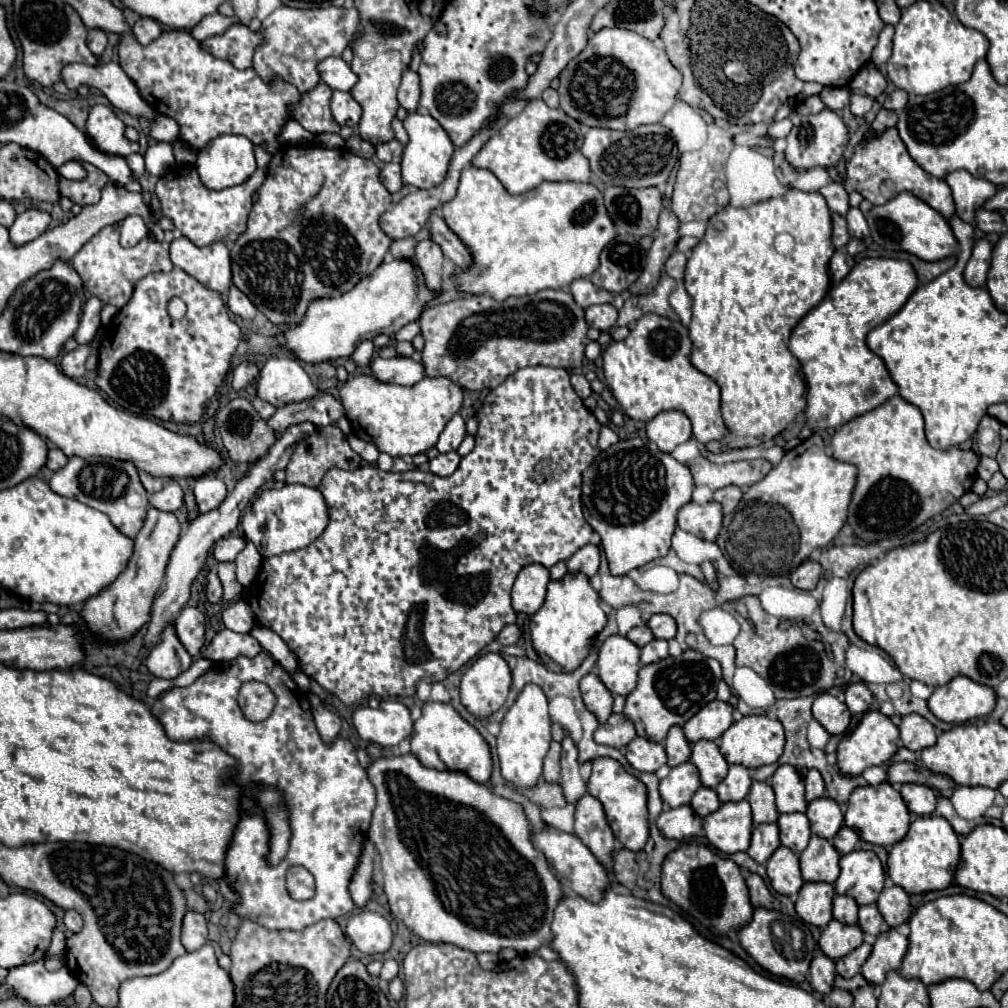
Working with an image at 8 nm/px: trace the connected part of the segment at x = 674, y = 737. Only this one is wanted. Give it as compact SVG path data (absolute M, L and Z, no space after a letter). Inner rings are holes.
M679 725L671 727L665 739L665 751L667 751L667 765L675 767L681 765L685 761L689 761L691 757L691 745L683 735L683 729Z

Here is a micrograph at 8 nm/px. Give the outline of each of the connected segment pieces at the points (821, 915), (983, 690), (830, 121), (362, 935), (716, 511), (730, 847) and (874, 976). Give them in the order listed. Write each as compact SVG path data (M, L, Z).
M805 883L799 891L795 909L797 915L815 927L825 927L831 919L831 901L835 897L833 885L821 885L821 883Z
M963 675L951 679L947 685L937 687L933 691L933 695L927 699L927 705L933 711L933 715L941 721L947 721L947 723L965 723L975 717L985 717L995 709L995 703L997 703L997 695L995 695L993 687L975 683Z
M823 109L817 115L803 117L801 125L791 129L791 133L787 137L785 155L787 155L789 165L797 171L809 171L809 169L815 169L815 167L831 169L831 167L837 167L841 163L847 141L849 141L849 133L847 133L843 119L837 113Z
M361 911L357 915L351 915L345 933L355 943L355 947L367 955L385 953L391 949L393 943L393 931L389 921L373 911Z
M689 501L679 509L677 525L701 539L715 541L721 529L721 517L721 505L717 505L717 501L709 501L703 505Z
M747 799L723 803L715 813L703 819L703 829L707 839L723 853L731 855L737 851L747 851L751 841L751 805Z
M897 929L879 933L869 959L861 967L863 977L873 985L881 985L885 981L887 971L901 967L901 959L907 953L907 945L907 937L901 935Z

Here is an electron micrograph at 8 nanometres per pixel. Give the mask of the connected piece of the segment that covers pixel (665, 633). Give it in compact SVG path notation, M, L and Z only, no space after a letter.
M659 613L659 615L653 615L647 625L651 627L653 635L657 639L673 639L677 635L677 621L673 621L673 617L669 617L667 613Z

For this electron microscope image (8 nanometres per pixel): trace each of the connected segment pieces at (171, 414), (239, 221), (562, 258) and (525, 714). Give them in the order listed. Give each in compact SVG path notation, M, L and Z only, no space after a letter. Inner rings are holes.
M173 267L169 273L151 273L135 285L131 301L119 309L113 321L103 329L95 383L115 405L123 407L129 413L183 425L203 423L207 403L217 393L229 371L239 337L241 329L235 321L229 319L227 307L217 291L207 289L203 283L179 267ZM171 297L181 297L187 303L187 313L179 321L167 315L167 301Z
M255 145L255 157L257 157L257 169L249 177L249 181L245 181L241 185L233 185L229 189L221 189L221 191L213 191L213 189L205 187L193 165L173 167L163 177L159 177L157 189L155 189L155 193L161 201L163 215L171 217L175 221L175 227L199 247L209 245L213 241L235 243L239 233L245 231L247 215L251 211L251 197L263 185L265 175L267 175L267 165L271 161L271 155L265 149L265 145Z
M465 167L461 171L461 181L459 181L459 189L457 189L457 195L453 201L445 203L443 205L443 215L445 215L445 221L449 225L449 229L459 235L459 239L471 247L471 253L473 253L473 265L461 273L457 273L453 277L453 281L459 285L459 289L467 291L467 293L489 293L493 299L497 301L503 301L511 295L519 297L519 295L533 295L537 291L543 291L543 289L561 289L565 285L569 285L573 279L579 279L579 277L589 277L597 265L599 265L599 253L605 249L605 245L609 241L613 241L613 237L617 237L615 233L615 225L613 221L609 221L609 213L605 209L605 203L603 203L603 195L601 191L591 185L591 183L577 183L577 181L543 181L539 187L527 191L527 193L521 193L521 195L511 195L503 183L489 171L489 169L479 169L479 167Z
M527 685L501 721L501 733L497 735L501 775L517 787L533 787L543 771L543 759L549 751L549 743L551 719L547 711L547 697L539 685Z

